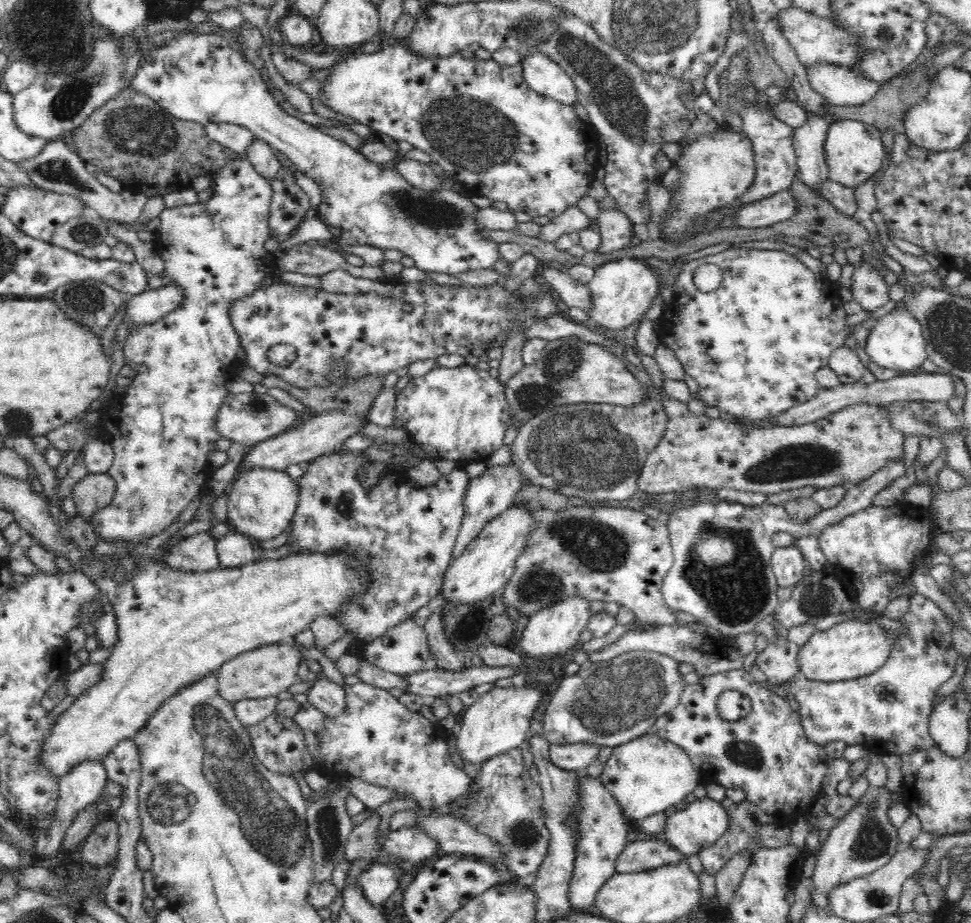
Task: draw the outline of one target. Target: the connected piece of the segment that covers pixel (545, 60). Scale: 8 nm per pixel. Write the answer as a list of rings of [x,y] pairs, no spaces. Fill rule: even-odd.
[[[536,50],[521,60],[528,86],[538,94],[548,96],[573,107],[578,101],[576,85],[570,75],[549,56]]]

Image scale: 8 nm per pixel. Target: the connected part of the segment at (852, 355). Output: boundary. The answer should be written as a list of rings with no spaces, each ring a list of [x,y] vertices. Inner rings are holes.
[[[846,345],[837,348],[830,355],[827,365],[837,374],[839,381],[844,384],[858,382],[866,372],[866,365],[864,365],[863,359],[860,359],[859,353]]]

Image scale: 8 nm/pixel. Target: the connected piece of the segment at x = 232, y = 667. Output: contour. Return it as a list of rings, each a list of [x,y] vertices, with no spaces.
[[[290,641],[268,644],[244,652],[228,660],[226,664],[222,664],[222,668],[218,670],[218,694],[232,704],[244,698],[250,700],[250,698],[261,699],[276,696],[299,681],[298,669],[301,657],[300,651]]]

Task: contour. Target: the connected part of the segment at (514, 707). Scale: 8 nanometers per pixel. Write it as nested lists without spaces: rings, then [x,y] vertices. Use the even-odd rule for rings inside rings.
[[[516,683],[511,687],[494,687],[492,690],[479,695],[469,707],[465,707],[459,716],[456,731],[456,752],[463,762],[480,765],[493,756],[518,748],[527,741],[532,714],[541,701],[542,691],[533,686]]]

